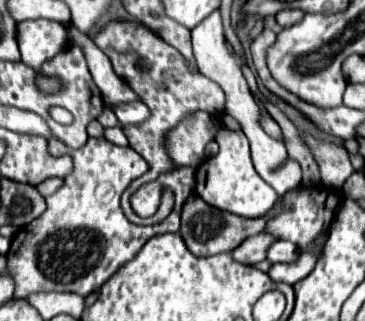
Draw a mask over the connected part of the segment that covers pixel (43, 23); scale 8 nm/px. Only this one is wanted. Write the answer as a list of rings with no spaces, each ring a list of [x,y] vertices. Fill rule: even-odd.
[[[33,19],[19,23],[21,61],[39,69],[43,61],[67,49],[67,31],[61,23],[47,19]]]

